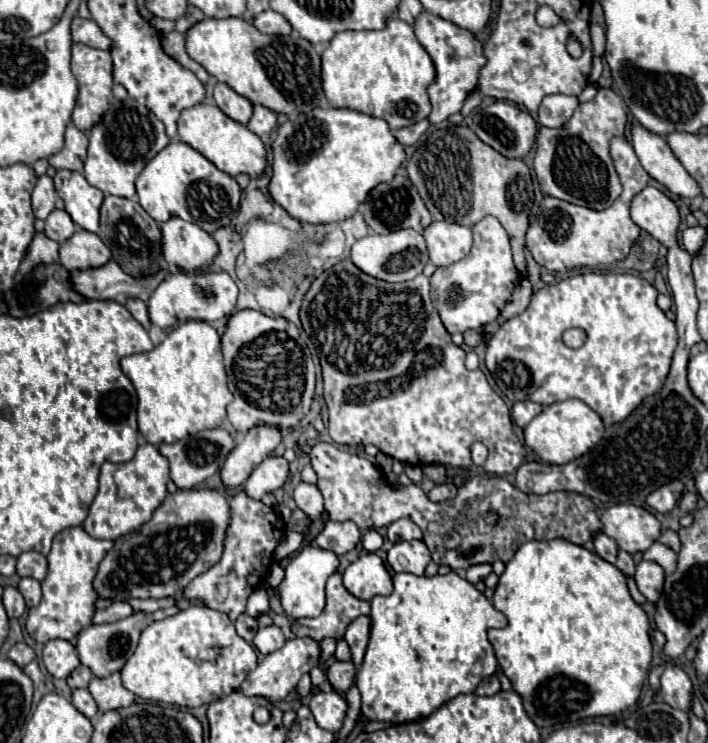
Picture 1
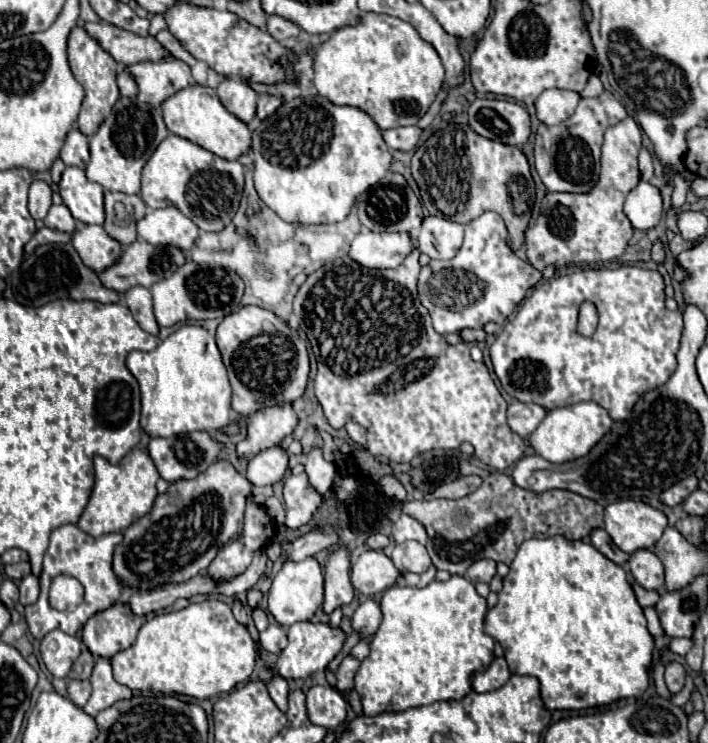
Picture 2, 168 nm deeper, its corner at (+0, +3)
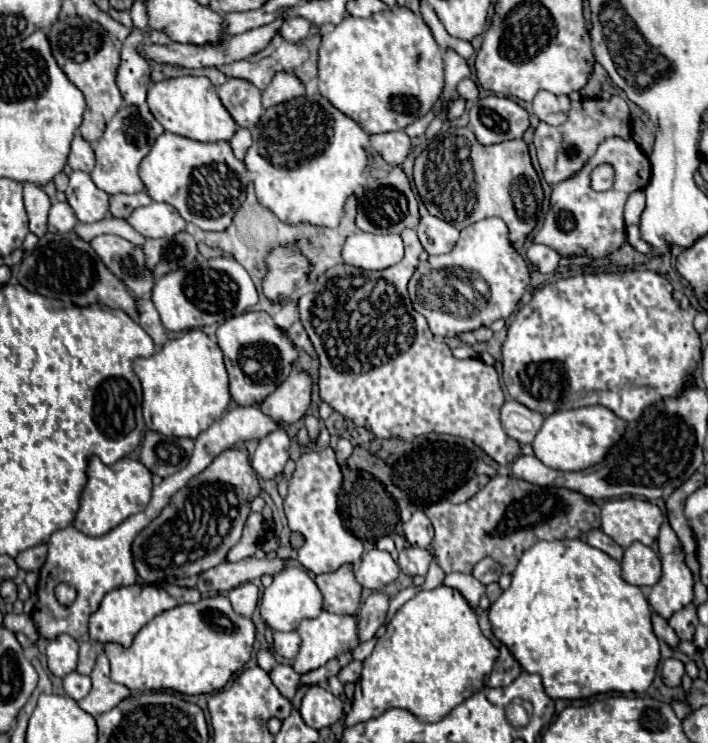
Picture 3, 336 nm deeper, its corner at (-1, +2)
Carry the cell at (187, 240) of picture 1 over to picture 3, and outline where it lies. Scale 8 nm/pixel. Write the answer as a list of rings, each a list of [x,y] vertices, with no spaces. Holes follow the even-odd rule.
[[[152,202],[148,206],[136,208],[130,214],[128,224],[146,238],[164,238],[186,230],[186,222],[176,212],[176,208],[160,202]]]

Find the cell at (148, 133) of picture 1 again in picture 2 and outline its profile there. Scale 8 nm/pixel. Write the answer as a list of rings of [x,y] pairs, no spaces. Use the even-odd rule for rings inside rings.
[[[121,97],[109,117],[99,125],[97,133],[89,139],[91,161],[87,163],[87,179],[99,183],[107,191],[121,191],[135,195],[141,189],[141,169],[151,157],[153,149],[169,135],[163,115],[135,97]]]

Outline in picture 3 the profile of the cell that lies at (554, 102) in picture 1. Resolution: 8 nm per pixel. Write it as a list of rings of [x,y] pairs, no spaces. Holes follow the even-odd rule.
[[[540,90],[534,96],[532,110],[534,114],[546,122],[546,124],[562,124],[568,118],[568,108],[570,108],[570,98],[568,96],[556,96],[552,92]]]

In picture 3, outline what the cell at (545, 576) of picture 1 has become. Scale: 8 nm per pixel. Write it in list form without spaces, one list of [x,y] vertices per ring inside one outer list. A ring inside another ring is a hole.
[[[582,540],[536,542],[520,558],[510,588],[488,610],[494,636],[510,648],[526,672],[542,676],[544,690],[554,700],[578,700],[606,692],[646,692],[660,660],[660,646],[650,616],[652,612],[642,590],[620,578],[620,564]]]

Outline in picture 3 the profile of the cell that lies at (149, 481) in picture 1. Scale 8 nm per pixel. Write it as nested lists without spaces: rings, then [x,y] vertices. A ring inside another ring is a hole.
[[[92,456],[88,460],[86,476],[88,480],[82,490],[80,508],[74,518],[74,528],[84,532],[86,536],[104,536],[128,516],[142,512],[152,496],[152,474],[138,460],[122,458],[116,464],[106,466],[98,456]]]

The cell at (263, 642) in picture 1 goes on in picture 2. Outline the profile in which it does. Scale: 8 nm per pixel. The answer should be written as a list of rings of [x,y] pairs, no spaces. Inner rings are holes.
[[[271,623],[263,633],[259,633],[259,643],[269,653],[275,653],[277,655],[287,645],[285,629],[281,625],[277,625],[277,623]]]

